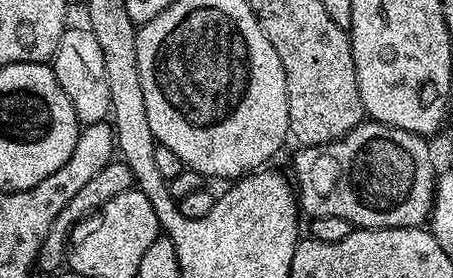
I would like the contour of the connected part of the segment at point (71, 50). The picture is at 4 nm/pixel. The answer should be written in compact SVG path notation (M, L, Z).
M66 27L59 38L51 67L59 86L63 86L63 94L71 98L71 106L75 106L75 114L82 125L100 124L110 115L111 94L107 94L107 69L103 67L103 50L99 50L99 41L88 27Z

